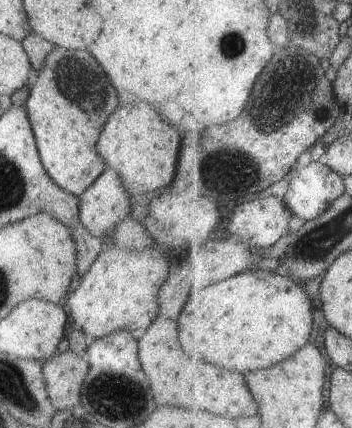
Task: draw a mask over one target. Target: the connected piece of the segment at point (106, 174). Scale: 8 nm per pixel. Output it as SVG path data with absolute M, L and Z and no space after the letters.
M105 167L92 184L78 196L80 224L97 239L112 232L117 222L129 216L130 195L123 187L121 178L115 170Z

